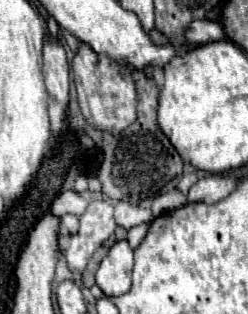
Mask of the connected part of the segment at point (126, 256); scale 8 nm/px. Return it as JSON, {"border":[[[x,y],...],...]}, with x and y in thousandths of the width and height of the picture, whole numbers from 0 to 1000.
{"border":[[[476,764],[435,796],[387,866],[387,904],[427,943],[484,943],[524,924],[540,796],[516,764]]]}

